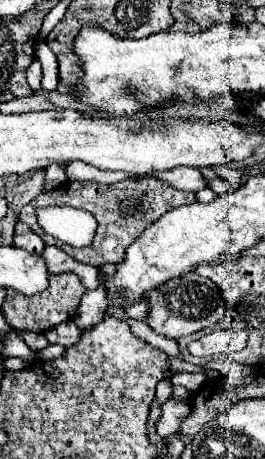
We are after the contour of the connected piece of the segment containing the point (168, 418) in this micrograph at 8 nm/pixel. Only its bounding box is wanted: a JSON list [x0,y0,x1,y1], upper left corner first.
[158,399,190,439]

